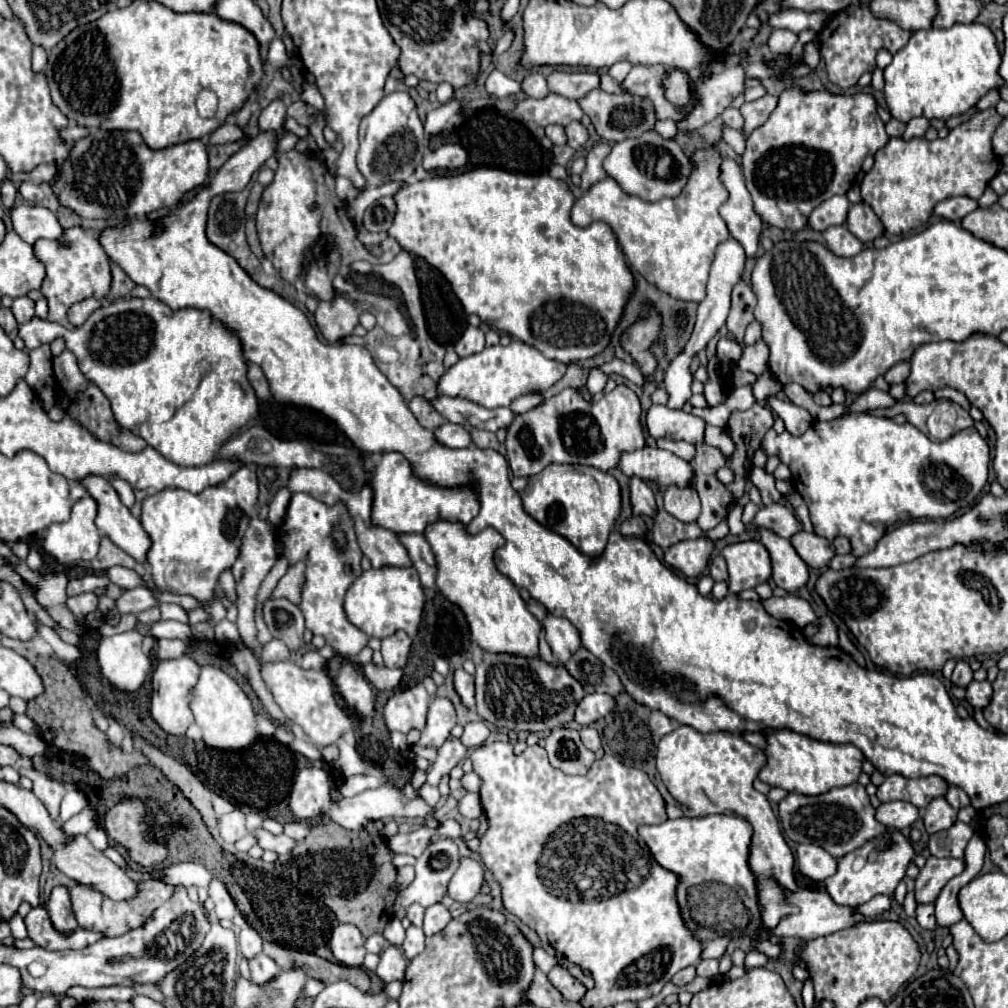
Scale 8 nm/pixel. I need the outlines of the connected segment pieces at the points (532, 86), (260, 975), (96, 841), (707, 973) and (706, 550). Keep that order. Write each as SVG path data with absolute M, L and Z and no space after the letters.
M531 73L523 79L521 83L521 89L527 97L533 97L533 99L541 99L545 97L549 91L547 91L547 83L545 83L545 77L541 73Z
M265 953L251 957L249 969L251 969L251 979L255 983L267 983L267 979L273 979L281 971L281 967L271 957L267 957Z
M93 827L85 837L91 841L91 845L95 849L105 849L107 847L107 833L101 827Z
M703 959L703 961L699 961L697 975L699 977L715 977L715 975L719 975L719 961L717 959Z
M709 537L681 541L665 551L665 563L679 569L687 577L699 577L709 565L715 543Z

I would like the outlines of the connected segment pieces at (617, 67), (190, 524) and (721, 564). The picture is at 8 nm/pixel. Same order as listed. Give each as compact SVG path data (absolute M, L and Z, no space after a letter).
M627 61L615 63L613 67L609 67L609 75L611 75L615 81L623 81L629 71L631 71L631 63L627 63Z
M239 467L227 481L219 485L205 487L201 493L191 493L183 489L163 489L149 495L143 501L141 525L153 539L151 551L147 555L149 565L153 567L153 581L159 591L171 591L181 595L193 595L199 603L213 603L213 589L217 585L217 577L223 569L231 567L235 555L239 553L239 539L247 529L247 523L257 505L257 473L249 467Z
M717 555L717 557L711 559L709 573L711 573L711 577L715 581L725 581L727 579L727 565L725 565L725 559L721 555Z

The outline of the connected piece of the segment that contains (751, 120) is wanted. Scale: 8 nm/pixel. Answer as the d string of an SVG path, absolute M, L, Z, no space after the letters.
M765 95L765 97L757 99L757 101L743 103L743 105L741 105L741 115L743 115L743 119L745 119L743 135L749 137L753 129L761 127L761 125L769 119L769 115L771 115L771 111L773 111L775 107L777 107L777 97L773 97L773 95Z

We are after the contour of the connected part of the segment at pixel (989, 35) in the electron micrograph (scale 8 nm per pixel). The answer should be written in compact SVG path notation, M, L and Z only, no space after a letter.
M955 23L949 29L927 29L927 31L915 31L909 39L907 47L897 51L893 55L893 61L889 67L885 67L885 101L889 107L889 113L899 119L901 123L909 123L913 117L925 117L925 119L949 119L963 115L969 111L985 93L991 89L1001 89L1005 85L1003 77L999 75L999 63L1001 53L997 49L995 35L989 27L981 23Z

